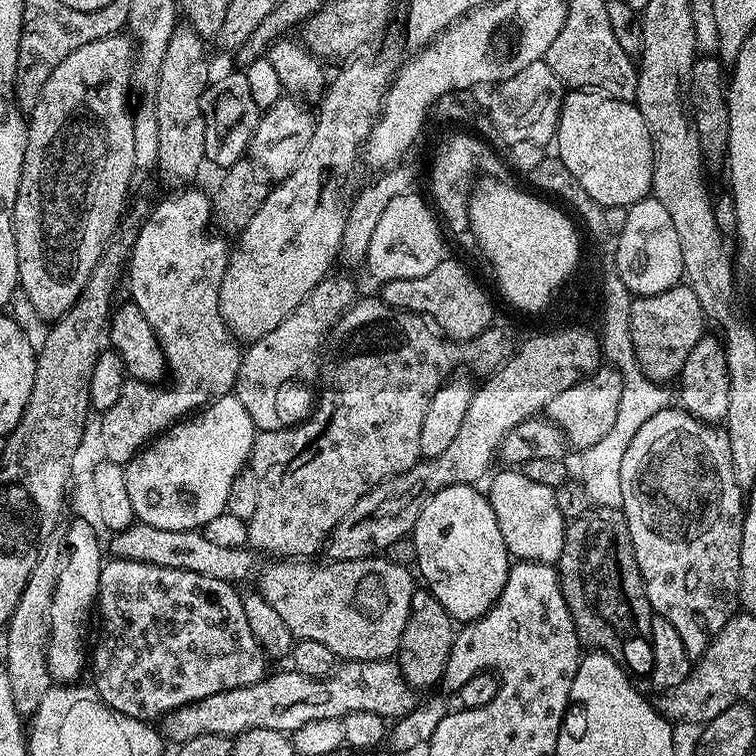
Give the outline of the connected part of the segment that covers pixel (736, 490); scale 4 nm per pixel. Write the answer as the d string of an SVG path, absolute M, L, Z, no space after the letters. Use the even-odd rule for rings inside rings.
M669 406L654 414L638 430L622 457L621 468L622 486L622 511L630 538L634 546L636 561L640 567L640 573L644 579L644 589L651 602L655 615L666 618L674 630L682 638L682 646L686 646L686 654L693 658L704 655L704 651L710 646L713 636L717 636L726 626L726 622L732 616L737 615L740 603L740 551L742 550L742 530L744 529L744 510L746 507L746 494L738 486L738 478L734 478L734 462L730 462L730 438L723 427L706 424L703 420L694 418L689 412L680 406Z

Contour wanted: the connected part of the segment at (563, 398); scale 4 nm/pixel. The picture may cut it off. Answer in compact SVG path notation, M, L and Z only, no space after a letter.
M604 366L596 372L594 378L581 381L580 384L563 390L546 409L553 424L564 431L565 437L573 449L585 450L601 441L610 431L618 413L621 401L623 378L616 367Z

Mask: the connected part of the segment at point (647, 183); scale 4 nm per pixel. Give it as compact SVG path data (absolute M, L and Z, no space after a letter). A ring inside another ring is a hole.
M569 91L560 107L554 152L582 184L582 190L586 190L590 198L594 198L604 209L610 206L622 206L627 209L639 200L649 199L654 178L654 150L646 118L642 118L635 103L616 100L612 96L602 95L601 92Z

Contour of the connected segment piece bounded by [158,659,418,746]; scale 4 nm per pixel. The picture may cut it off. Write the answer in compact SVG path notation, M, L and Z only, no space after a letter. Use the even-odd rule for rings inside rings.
M391 659L349 660L323 680L315 680L295 670L287 671L277 676L265 675L257 684L212 694L210 698L167 712L159 721L159 731L165 741L172 743L173 740L173 745L179 746L199 735L235 738L250 730L278 730L291 734L306 726L306 722L326 718L338 720L351 712L373 712L385 718L399 718L418 704L417 693L404 681L400 665Z

